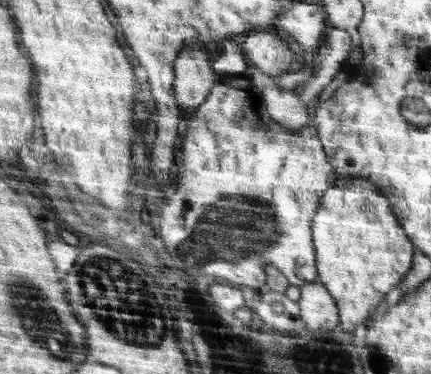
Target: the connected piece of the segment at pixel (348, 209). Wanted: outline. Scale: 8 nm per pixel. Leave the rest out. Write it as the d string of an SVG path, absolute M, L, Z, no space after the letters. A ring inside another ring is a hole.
M338 178L337 182L332 188L329 188L330 192L326 192L326 200L322 200L322 208L318 207L318 216L314 215L314 238L318 240L318 276L320 277L321 284L326 284L326 288L330 288L330 292L334 292L334 296L338 296L338 308L342 308L342 328L345 331L354 331L359 325L364 325L366 320L372 316L375 308L380 304L382 298L386 297L386 294L394 288L394 284L398 284L408 269L412 267L412 261L414 256L414 247L409 236L406 235L406 231L398 223L398 218L394 215L393 204L390 200L382 195L380 188L372 183L370 180L362 178Z

